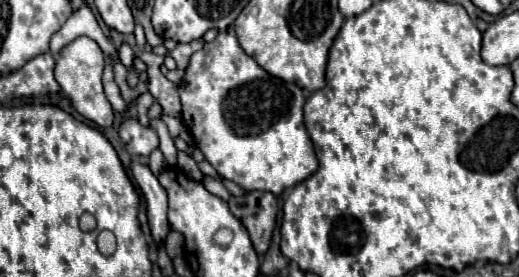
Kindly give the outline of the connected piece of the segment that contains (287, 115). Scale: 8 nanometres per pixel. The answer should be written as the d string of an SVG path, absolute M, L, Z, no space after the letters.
M220 31L212 43L204 43L204 47L190 57L180 83L180 99L182 121L192 133L198 149L222 177L238 183L242 189L280 195L318 169L314 145L302 121L302 107L306 101L302 89L266 73L250 55L244 53L234 33Z

